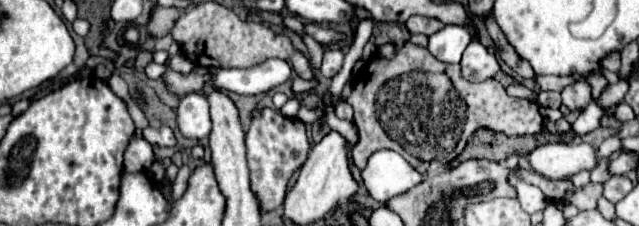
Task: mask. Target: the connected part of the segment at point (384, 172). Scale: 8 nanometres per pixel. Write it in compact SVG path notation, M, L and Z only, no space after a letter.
M378 150L372 154L366 170L362 170L362 178L376 202L386 202L422 180L422 176L392 150Z

